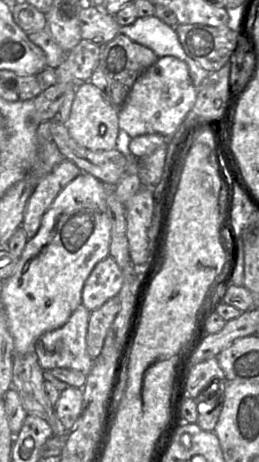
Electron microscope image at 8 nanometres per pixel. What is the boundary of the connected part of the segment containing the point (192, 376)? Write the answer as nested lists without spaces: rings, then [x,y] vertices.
[[[216,357],[198,363],[193,366],[187,379],[187,396],[196,399],[197,402],[208,396],[205,389],[211,386],[214,381],[226,380],[225,372],[220,367]]]

